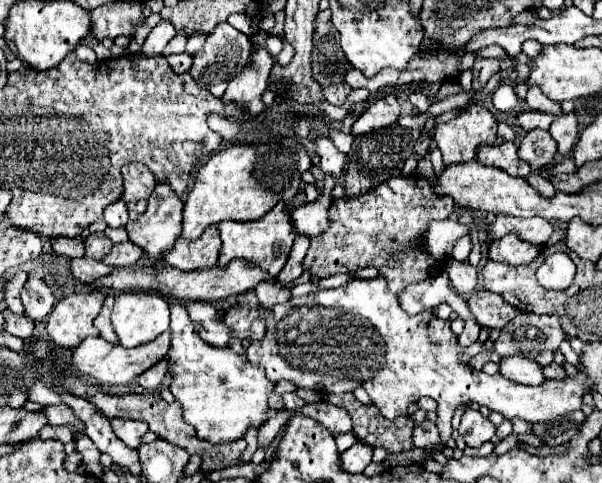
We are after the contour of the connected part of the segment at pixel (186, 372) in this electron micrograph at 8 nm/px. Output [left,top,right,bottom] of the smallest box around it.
[171,304,275,444]

